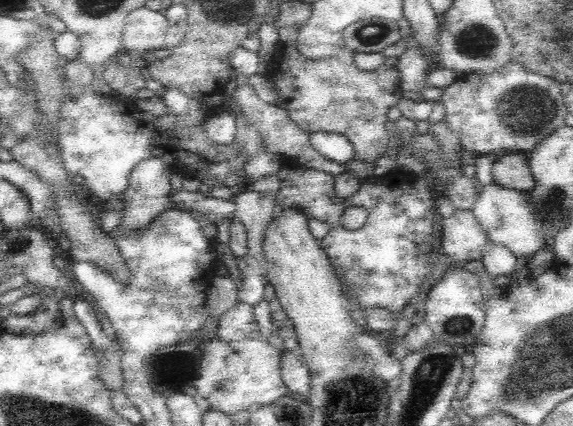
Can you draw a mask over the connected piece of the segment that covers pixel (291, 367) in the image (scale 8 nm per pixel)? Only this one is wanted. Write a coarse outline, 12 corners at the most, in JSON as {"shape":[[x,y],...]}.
{"shape":[[284,351],[280,369],[288,391],[308,401],[312,377],[306,361]]}

